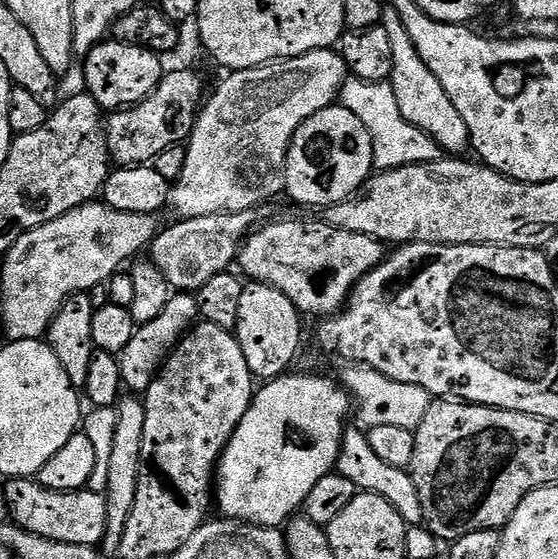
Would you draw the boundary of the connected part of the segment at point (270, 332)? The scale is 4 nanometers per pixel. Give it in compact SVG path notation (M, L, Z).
M249 281L245 283L243 297L239 297L239 321L237 322L236 336L239 341L239 349L243 349L243 357L247 357L247 369L253 375L254 380L268 381L278 379L286 374L301 347L301 322L303 316L293 302L279 289L275 289L270 283Z

